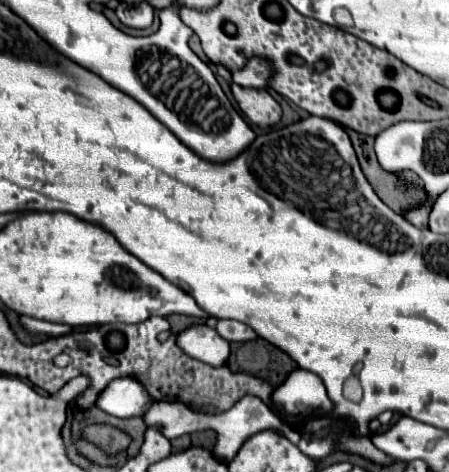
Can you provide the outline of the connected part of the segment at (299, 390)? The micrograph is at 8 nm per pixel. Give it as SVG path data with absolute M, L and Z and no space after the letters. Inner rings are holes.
M292 371L290 377L274 391L272 401L288 413L312 413L312 411L332 411L334 403L328 399L324 383L318 375L310 371Z

